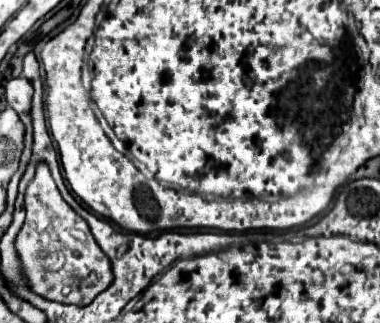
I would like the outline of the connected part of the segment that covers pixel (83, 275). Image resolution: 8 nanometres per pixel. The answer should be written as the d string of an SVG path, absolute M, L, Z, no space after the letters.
M38 165L36 175L26 189L24 207L26 221L16 237L16 251L22 259L28 283L38 295L50 301L88 305L112 283L112 267L96 245L88 223L62 199L48 165Z

